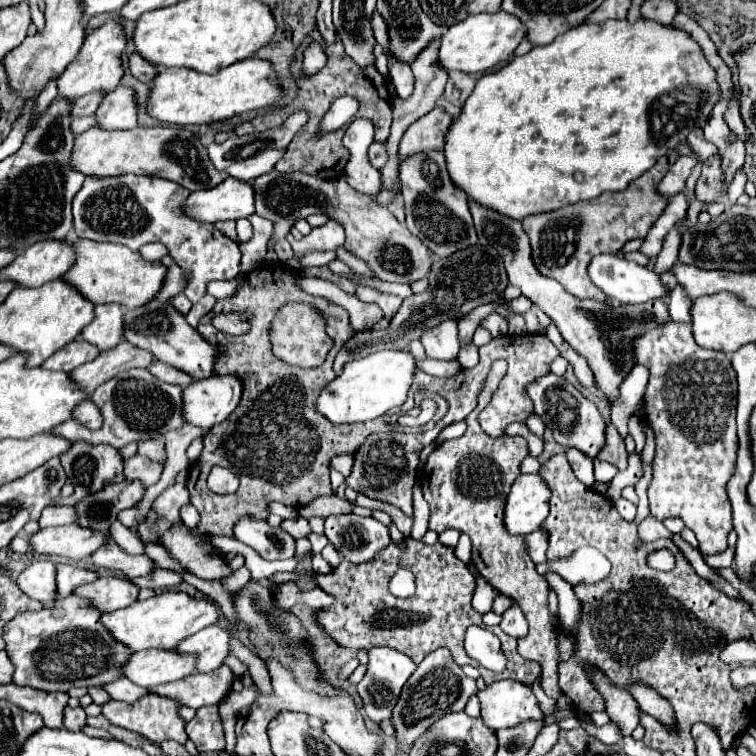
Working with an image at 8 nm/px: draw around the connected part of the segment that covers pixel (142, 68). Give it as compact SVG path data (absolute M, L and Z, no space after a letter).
M138 54L128 56L128 66L130 66L130 74L144 84L152 82L152 74L156 74L158 70L156 66L148 66L148 62L144 62L144 58L140 58Z

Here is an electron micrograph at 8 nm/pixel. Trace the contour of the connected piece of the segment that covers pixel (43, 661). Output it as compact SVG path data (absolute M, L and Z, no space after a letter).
M74 594L40 612L18 614L4 628L4 642L6 654L16 668L12 682L44 692L68 692L74 686L90 688L112 682L116 680L116 666L130 654L100 626L100 612Z

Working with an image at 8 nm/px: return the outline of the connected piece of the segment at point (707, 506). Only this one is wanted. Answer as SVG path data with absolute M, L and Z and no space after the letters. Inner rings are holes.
M666 322L660 330L644 334L636 342L636 360L650 368L650 382L644 394L646 420L656 434L656 456L652 460L654 478L648 486L650 514L658 520L678 516L696 534L702 554L718 554L726 550L726 538L732 530L732 506L726 484L734 474L738 434L736 434L736 372L724 352L702 350L692 338L692 324ZM686 394L702 394L702 404Z

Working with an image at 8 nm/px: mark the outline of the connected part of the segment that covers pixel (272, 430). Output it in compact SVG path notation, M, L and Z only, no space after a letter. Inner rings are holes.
M262 264L248 274L244 286L236 296L220 300L198 326L200 336L218 350L212 374L238 376L244 386L240 406L236 406L236 410L220 426L212 426L212 430L208 430L208 434L204 436L204 450L200 454L200 460L190 464L188 468L186 486L190 490L190 502L200 514L198 528L206 534L232 536L234 522L238 522L244 514L268 518L270 502L282 502L292 508L302 508L318 496L334 494L328 472L332 456L354 454L362 446L366 436L386 430L386 422L390 420L386 416L362 424L332 426L326 418L320 418L320 414L316 414L316 394L320 394L320 390L334 378L334 356L348 342L354 330L350 328L350 316L342 306L336 306L324 298L304 294L296 286L296 278L300 278L300 274L284 274L284 270L280 270L280 264ZM286 300L316 302L316 306L326 312L326 334L334 340L334 346L322 366L298 368L280 362L272 354L268 344L268 322L272 322L276 310ZM222 312L250 312L250 330L242 336L232 336L216 330L212 326L212 318ZM212 466L222 466L238 474L240 488L228 496L210 492L206 486L206 478Z

